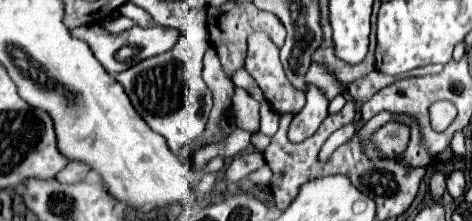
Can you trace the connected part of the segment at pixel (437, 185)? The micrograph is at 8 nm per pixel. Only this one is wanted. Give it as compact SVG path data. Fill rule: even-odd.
M439 170L439 172L435 172L433 174L433 178L431 178L431 194L439 200L441 198L441 194L445 192L445 178L447 178L447 174L443 172L443 170Z

